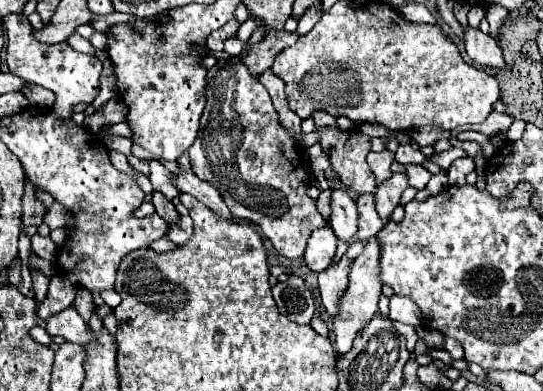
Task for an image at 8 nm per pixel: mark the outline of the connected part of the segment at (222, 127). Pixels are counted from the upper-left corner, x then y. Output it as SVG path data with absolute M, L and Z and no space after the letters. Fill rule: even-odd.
M242 63L214 65L208 69L206 107L200 117L198 137L188 153L192 171L222 191L232 217L258 225L280 255L300 259L310 233L316 227L324 227L326 221L318 213L316 201L308 195L308 187L312 185L310 165L304 161L302 151L298 153L292 131L278 121L266 87ZM224 181L244 181L248 187L258 185L258 201L270 201L270 215L244 205Z

